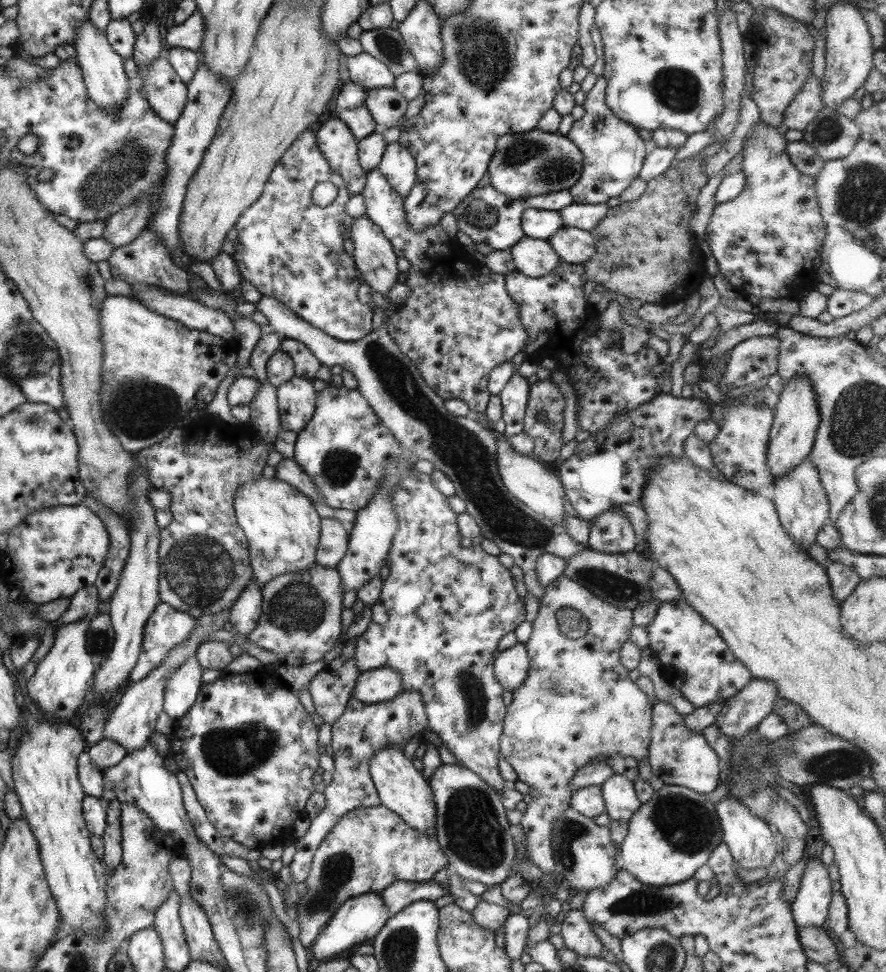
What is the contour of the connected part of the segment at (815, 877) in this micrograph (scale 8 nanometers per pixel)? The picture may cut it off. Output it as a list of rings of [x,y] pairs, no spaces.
[[[818,859],[805,863],[799,890],[791,902],[791,915],[796,928],[823,927],[832,896],[826,868]]]

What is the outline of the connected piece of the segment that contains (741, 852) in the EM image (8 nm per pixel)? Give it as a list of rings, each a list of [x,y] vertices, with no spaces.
[[[730,796],[723,797],[714,807],[718,823],[720,824],[720,832],[722,833],[722,841],[727,846],[733,862],[738,864],[739,868],[745,870],[753,870],[758,868],[767,869],[778,856],[775,846],[774,834],[769,831],[765,821],[753,816],[746,806],[743,806],[738,800]]]

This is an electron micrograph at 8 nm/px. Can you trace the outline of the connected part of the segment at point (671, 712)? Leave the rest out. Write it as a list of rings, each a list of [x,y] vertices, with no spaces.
[[[654,700],[652,706],[651,726],[650,726],[650,743],[648,746],[648,760],[650,763],[650,772],[652,775],[661,778],[664,785],[675,785],[688,788],[700,795],[707,796],[715,790],[719,781],[719,765],[717,753],[709,746],[708,739],[703,733],[696,733],[686,729],[684,717],[675,712],[675,709],[663,702]]]

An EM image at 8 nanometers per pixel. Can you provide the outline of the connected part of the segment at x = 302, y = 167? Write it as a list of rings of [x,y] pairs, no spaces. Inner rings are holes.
[[[311,129],[304,130],[275,163],[259,198],[237,219],[234,226],[237,237],[230,256],[240,277],[247,280],[259,294],[278,300],[305,322],[341,342],[355,342],[372,331],[372,312],[357,301],[360,276],[352,255],[346,253],[348,243],[343,239],[343,234],[350,230],[353,222],[353,217],[343,209],[350,196],[341,177],[329,168],[317,148],[315,133]],[[318,182],[330,182],[337,188],[335,200],[324,207],[315,206],[311,200],[313,186]]]

